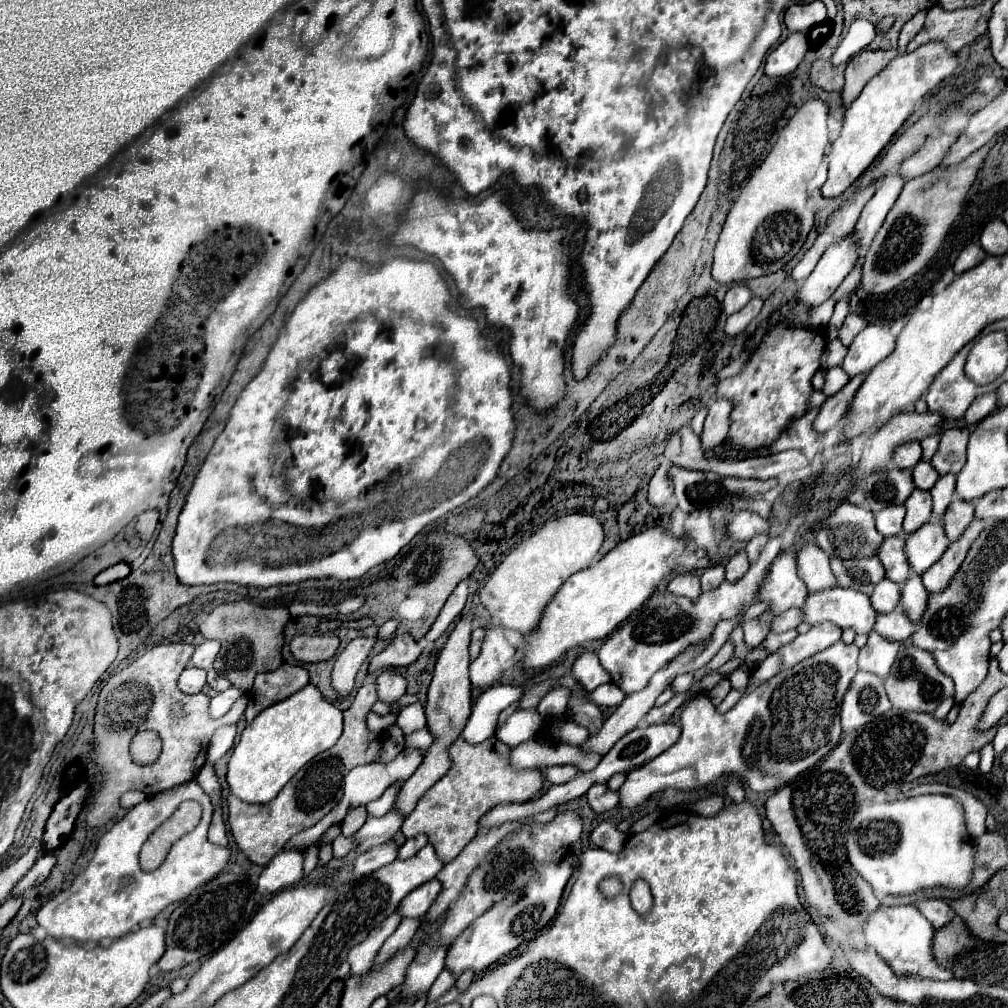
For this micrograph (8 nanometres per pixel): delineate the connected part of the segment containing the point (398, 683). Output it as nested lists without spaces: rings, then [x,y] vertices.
[[[384,670],[376,678],[376,686],[378,686],[378,700],[394,702],[406,692],[406,678],[394,670]]]

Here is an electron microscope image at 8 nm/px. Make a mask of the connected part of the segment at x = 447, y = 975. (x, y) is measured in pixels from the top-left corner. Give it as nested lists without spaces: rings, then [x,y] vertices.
[[[444,968],[444,970],[440,972],[440,976],[436,978],[436,982],[432,984],[432,988],[428,990],[428,1000],[436,1000],[436,998],[440,998],[448,988],[454,986],[454,982],[456,982],[454,974],[452,974],[448,968]]]

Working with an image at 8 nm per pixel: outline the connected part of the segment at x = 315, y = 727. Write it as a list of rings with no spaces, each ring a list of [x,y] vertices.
[[[314,684],[304,686],[290,698],[266,708],[244,728],[228,764],[228,786],[232,794],[250,804],[270,802],[308,760],[332,748],[340,734],[342,710],[324,700]]]

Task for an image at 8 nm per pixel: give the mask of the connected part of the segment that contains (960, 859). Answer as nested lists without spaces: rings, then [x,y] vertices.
[[[916,796],[856,808],[846,838],[850,866],[878,892],[912,894],[928,886],[966,886],[974,860],[972,838],[964,826],[964,812],[954,796]]]

